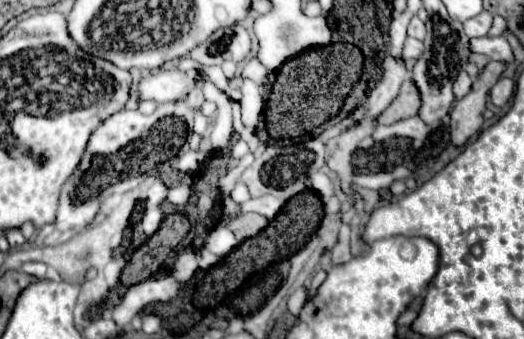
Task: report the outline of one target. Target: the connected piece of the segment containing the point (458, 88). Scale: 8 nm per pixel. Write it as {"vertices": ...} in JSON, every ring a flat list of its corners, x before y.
{"vertices":[[461,72,461,74,457,76,457,80,455,80,455,88,453,88,455,98,461,100,463,96,467,96,469,90,471,90,471,86,473,86,473,80,467,76,467,72]]}

